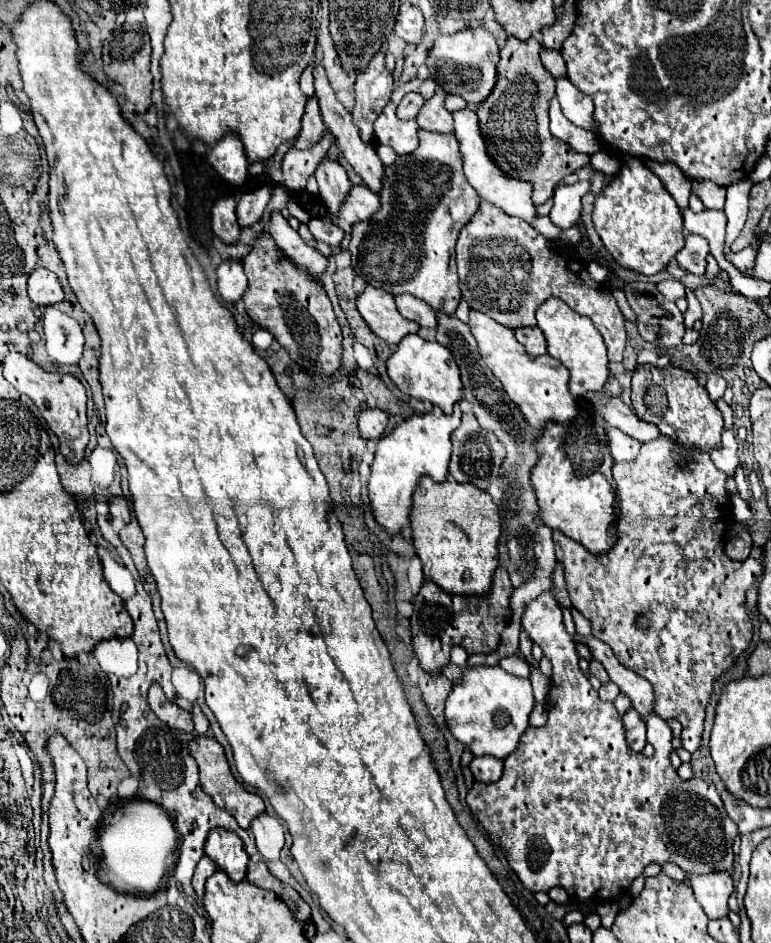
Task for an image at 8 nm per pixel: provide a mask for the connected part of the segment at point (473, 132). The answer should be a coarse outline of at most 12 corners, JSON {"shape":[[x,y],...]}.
{"shape":[[473,109],[453,113],[465,175],[479,197],[551,241],[563,229],[535,217],[531,187],[491,163]]}

